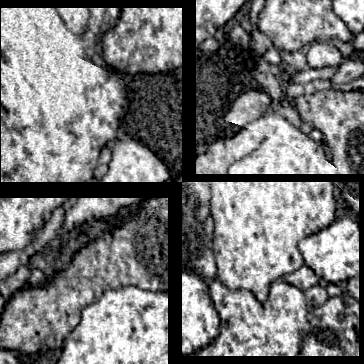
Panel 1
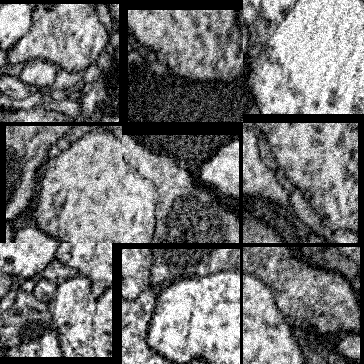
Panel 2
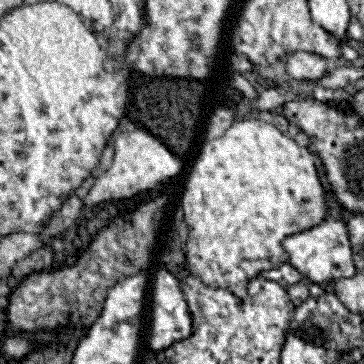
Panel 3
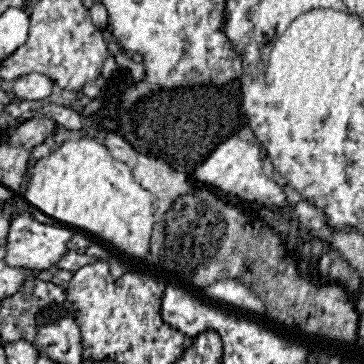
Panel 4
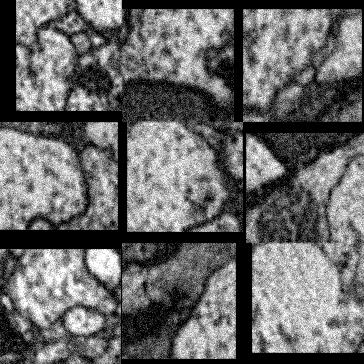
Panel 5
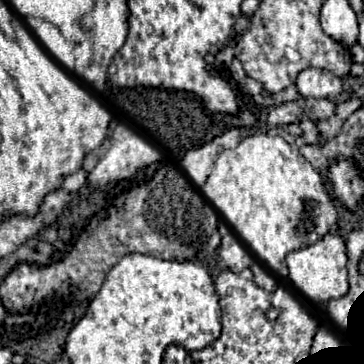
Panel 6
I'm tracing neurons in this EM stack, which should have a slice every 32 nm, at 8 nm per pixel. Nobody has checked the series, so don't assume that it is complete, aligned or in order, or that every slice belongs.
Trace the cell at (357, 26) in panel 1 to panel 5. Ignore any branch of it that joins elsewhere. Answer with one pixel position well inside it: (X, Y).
(103, 261)

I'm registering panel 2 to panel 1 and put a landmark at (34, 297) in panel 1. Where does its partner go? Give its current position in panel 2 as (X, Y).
(322, 280)

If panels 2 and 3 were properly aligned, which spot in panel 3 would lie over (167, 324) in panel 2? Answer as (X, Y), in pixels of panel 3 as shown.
(169, 311)

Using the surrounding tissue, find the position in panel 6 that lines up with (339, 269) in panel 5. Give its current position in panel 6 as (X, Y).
(76, 47)

